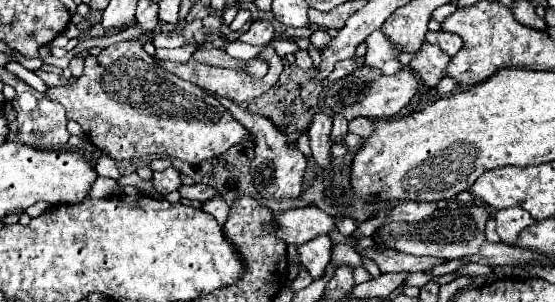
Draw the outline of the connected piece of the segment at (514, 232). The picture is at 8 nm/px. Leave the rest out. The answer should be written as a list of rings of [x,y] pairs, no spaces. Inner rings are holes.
[[[512,207],[512,209],[502,209],[494,213],[496,219],[496,231],[500,235],[500,239],[506,245],[516,245],[518,235],[522,233],[522,229],[530,227],[536,223],[536,219],[532,219],[526,211],[522,211],[520,207]]]

